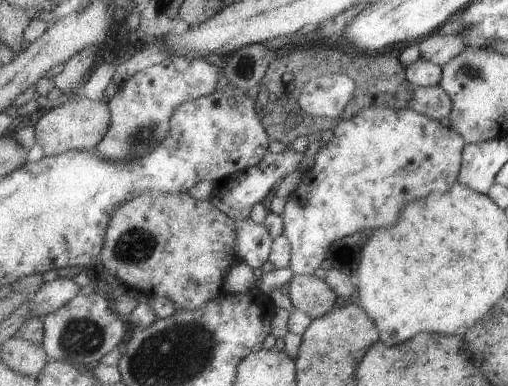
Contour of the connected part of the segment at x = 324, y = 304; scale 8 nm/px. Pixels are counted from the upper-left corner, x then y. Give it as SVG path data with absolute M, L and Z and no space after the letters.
M295 274L288 285L288 297L296 310L308 313L314 320L335 308L338 293L315 274Z

